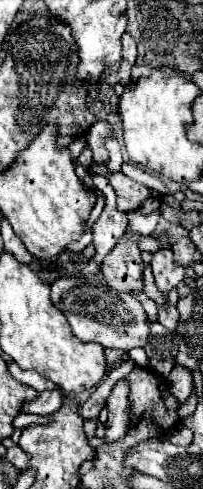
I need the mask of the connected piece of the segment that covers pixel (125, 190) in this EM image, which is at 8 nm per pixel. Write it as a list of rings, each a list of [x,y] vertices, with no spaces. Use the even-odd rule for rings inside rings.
[[[120,172],[118,174],[112,174],[112,178],[108,178],[112,188],[116,190],[116,196],[118,196],[118,208],[128,212],[128,210],[134,210],[138,208],[148,196],[150,196],[150,190],[126,176],[122,176]]]

